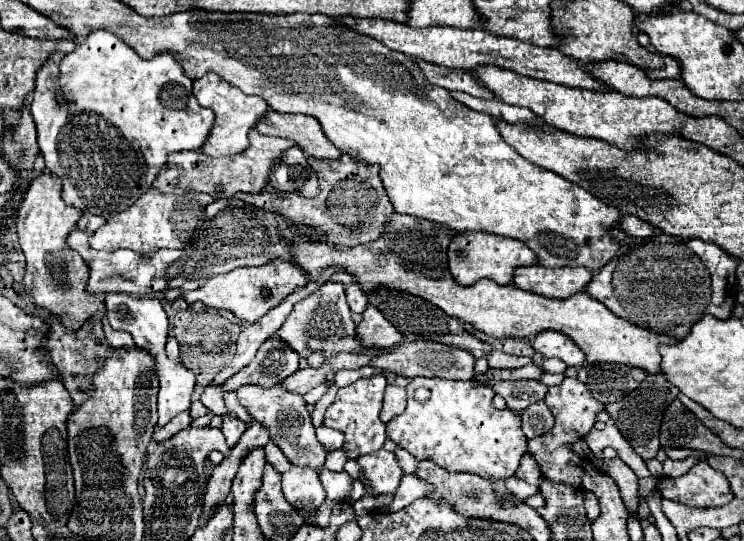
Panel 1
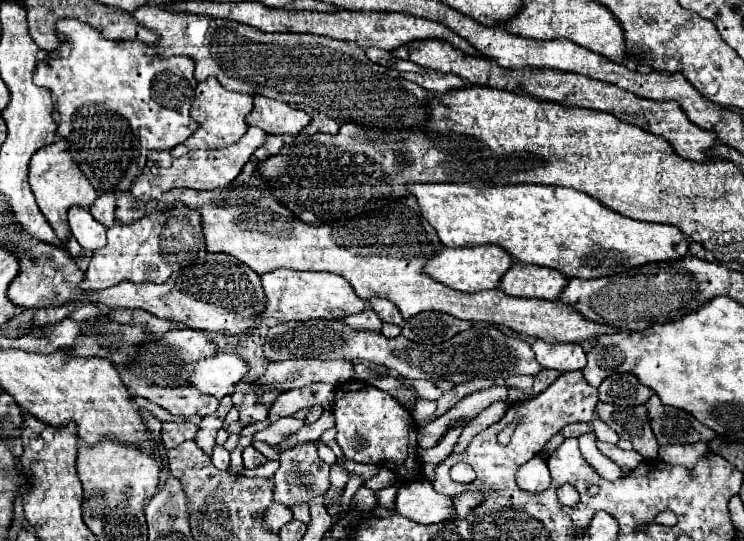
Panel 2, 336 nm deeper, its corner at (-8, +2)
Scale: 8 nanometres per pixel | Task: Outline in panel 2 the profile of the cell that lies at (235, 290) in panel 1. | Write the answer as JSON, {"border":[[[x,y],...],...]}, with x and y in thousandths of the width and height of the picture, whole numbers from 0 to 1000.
{"border":[[[370,497],[364,505],[351,508],[351,527],[359,549],[356,575],[348,579],[353,590],[372,590],[372,593],[413,593],[413,590],[458,590],[472,579],[483,579],[493,567],[488,553],[477,545],[472,527],[450,505],[423,505],[423,501],[391,501],[391,497]]]}

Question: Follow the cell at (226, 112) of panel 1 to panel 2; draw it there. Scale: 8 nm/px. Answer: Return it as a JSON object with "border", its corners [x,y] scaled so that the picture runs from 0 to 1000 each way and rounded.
{"border":[[[281,142],[278,150],[265,157],[262,187],[257,194],[257,216],[267,227],[267,235],[251,261],[246,261],[235,275],[230,275],[230,287],[238,290],[238,287],[246,287],[257,275],[300,275],[300,272],[319,264],[332,246],[335,231],[329,227],[329,216],[337,201],[340,201],[337,176],[305,168],[289,142]]]}

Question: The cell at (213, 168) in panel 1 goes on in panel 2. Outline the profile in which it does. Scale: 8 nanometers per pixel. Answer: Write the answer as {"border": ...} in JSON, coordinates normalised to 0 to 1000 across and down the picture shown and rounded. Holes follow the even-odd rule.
{"border":[[[335,235],[335,242],[310,272],[278,279],[278,275],[262,275],[257,283],[249,283],[243,290],[233,290],[227,279],[203,279],[198,287],[198,316],[184,327],[181,342],[176,346],[176,357],[190,372],[216,368],[219,357],[235,346],[257,346],[257,349],[278,349],[286,353],[292,346],[305,346],[327,312],[327,305],[340,290],[343,275],[351,272],[359,257],[359,246],[348,235]],[[208,309],[208,323],[200,316]]]}

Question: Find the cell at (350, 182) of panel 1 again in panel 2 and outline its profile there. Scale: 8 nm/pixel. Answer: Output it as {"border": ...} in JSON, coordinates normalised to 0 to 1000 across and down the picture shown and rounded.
{"border":[[[407,198],[410,205],[415,205],[418,209],[418,227],[410,235],[410,246],[413,250],[423,250],[423,246],[442,246],[442,250],[453,250],[456,246],[456,235],[458,235],[458,227],[453,227],[453,224],[448,224],[445,216],[440,216],[440,213],[434,213],[434,209],[426,209],[426,205],[421,205],[421,201],[413,201],[413,198]]]}

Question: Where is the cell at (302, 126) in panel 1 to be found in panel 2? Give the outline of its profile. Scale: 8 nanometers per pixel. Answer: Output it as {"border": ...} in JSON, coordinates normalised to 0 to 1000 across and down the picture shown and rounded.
{"border":[[[343,176],[340,183],[340,205],[332,213],[329,224],[332,231],[351,235],[356,246],[399,253],[418,227],[418,213],[405,201],[391,201],[380,187],[359,183],[353,176]]]}

